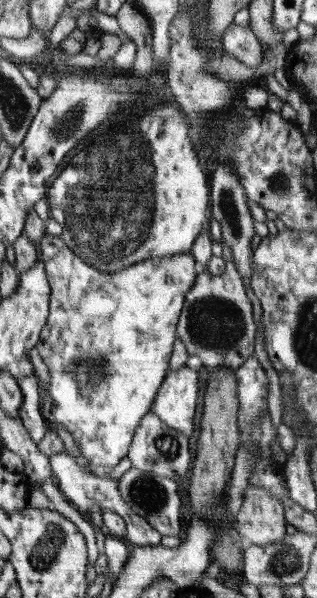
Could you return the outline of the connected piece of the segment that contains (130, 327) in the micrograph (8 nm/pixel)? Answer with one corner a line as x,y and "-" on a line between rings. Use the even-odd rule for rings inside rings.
47,233
38,251
52,290
50,316
35,345
50,373
47,388
50,396
48,400
43,397
43,417
48,427
57,421
72,433
76,447
92,468
98,465
114,468
129,452
136,428
151,411
154,398
170,372
171,353
178,339
177,324
186,294
201,269
191,251
186,251
174,257
148,259
119,272
104,273
83,262
61,237

